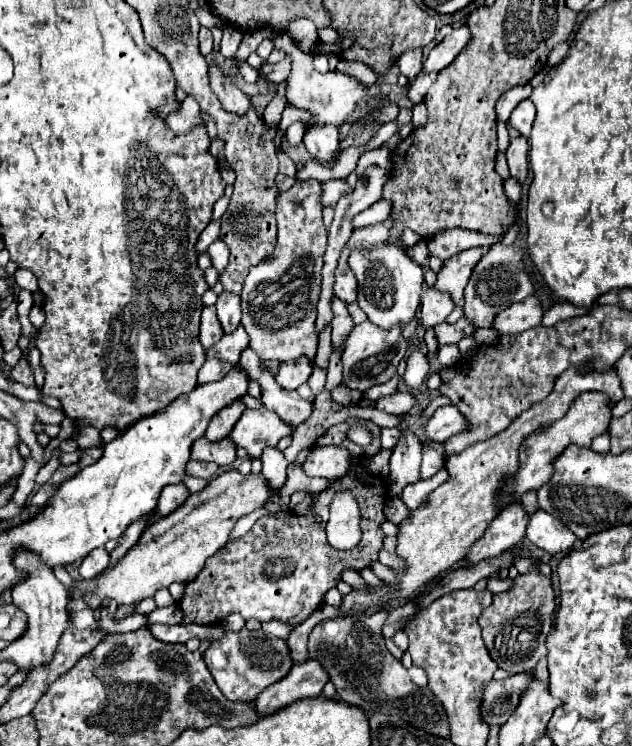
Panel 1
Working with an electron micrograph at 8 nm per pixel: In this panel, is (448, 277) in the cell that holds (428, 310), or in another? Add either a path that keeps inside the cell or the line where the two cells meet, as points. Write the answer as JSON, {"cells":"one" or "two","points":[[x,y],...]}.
{"cells":"two","points":[[434,287],[437,290],[445,291],[452,295],[452,299],[454,300],[455,306]]}

